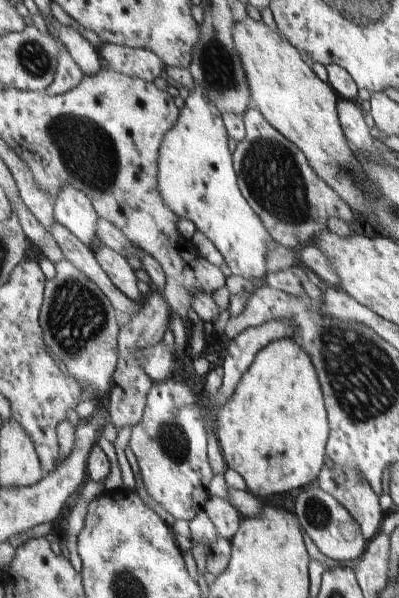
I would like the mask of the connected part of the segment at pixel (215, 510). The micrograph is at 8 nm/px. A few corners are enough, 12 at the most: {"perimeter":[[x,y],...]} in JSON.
{"perimeter":[[210,495],[204,508],[220,536],[230,541],[241,513],[229,501]]}

